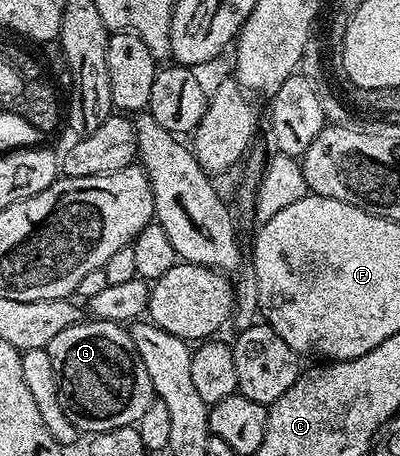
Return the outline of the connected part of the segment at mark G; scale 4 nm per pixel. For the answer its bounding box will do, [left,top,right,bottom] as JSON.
[48,319,155,434]

